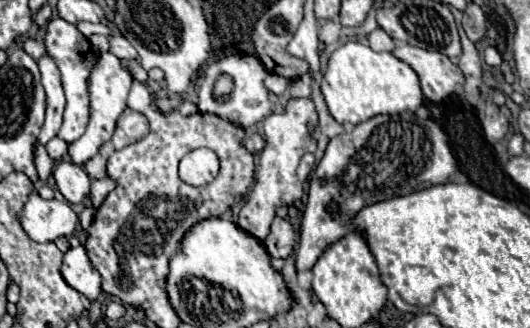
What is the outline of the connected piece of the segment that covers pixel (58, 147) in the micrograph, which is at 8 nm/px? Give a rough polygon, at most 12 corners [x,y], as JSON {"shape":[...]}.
{"shape":[[58,136],[46,144],[48,154],[58,162],[66,158],[68,144]]}

